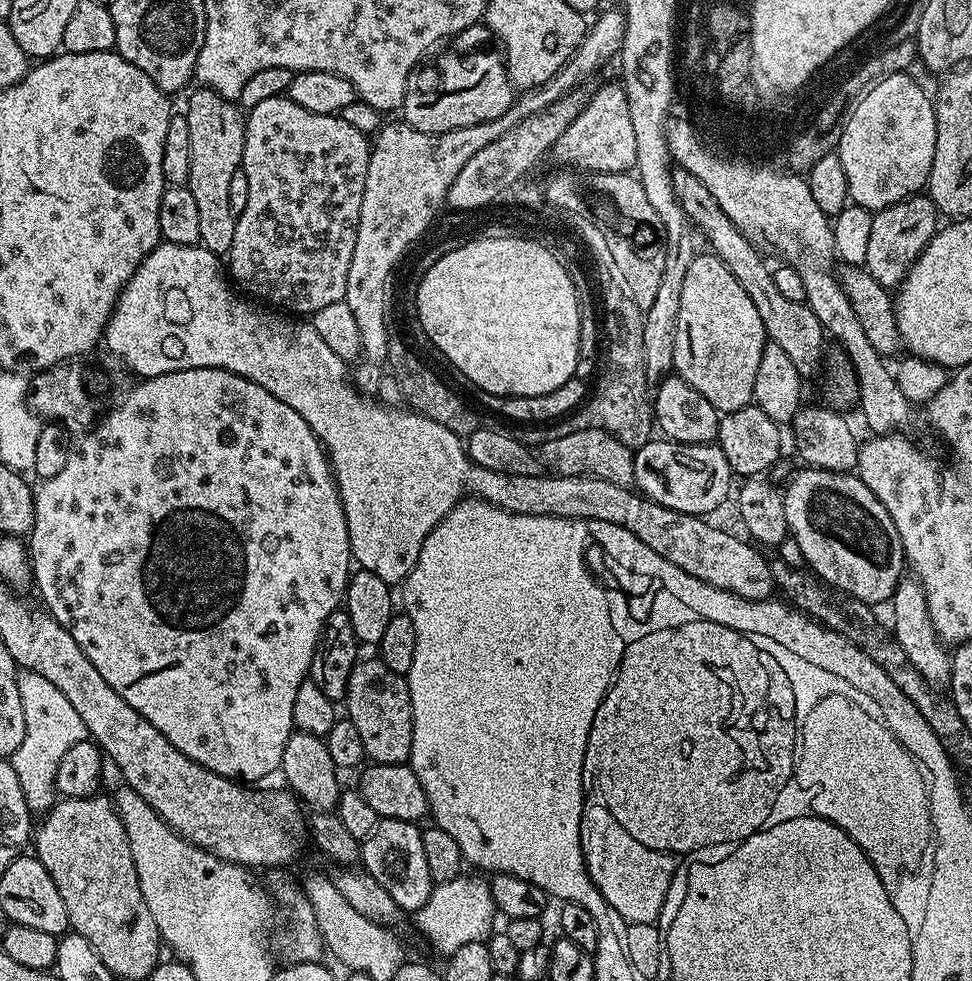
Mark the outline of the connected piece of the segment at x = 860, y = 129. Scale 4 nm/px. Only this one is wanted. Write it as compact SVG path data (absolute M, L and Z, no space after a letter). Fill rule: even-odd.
M907 71L890 74L878 82L864 98L856 100L854 107L847 113L846 119L843 121L842 127L838 132L838 155L842 162L842 170L846 170L846 182L848 183L848 195L851 203L857 204L860 208L872 208L871 210L879 210L896 204L900 200L906 200L910 196L917 195L927 185L928 175L932 169L934 162L934 146L936 145L936 106L933 97L924 93L924 88L918 81L912 77Z

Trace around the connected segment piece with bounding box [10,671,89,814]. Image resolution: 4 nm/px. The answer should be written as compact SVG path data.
M21 671L16 681L18 698L22 698L22 714L26 718L26 734L22 738L22 746L14 750L10 762L14 766L14 774L18 774L18 786L22 786L29 809L43 814L58 796L56 775L62 754L66 754L70 746L89 739L89 734L82 718L78 718L78 710L70 706L66 694L62 694L62 690L58 690L58 686L53 686L47 678L42 678L42 674Z

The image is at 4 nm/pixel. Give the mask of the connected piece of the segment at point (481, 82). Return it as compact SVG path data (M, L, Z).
M499 51L444 52L435 56L408 75L403 123L426 134L442 134L462 130L462 126L490 122L512 107L514 89L508 79L508 65Z

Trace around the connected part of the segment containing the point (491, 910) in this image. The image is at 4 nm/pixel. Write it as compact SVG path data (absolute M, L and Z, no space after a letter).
M461 874L450 882L436 884L414 920L438 951L450 954L458 950L458 946L466 946L466 942L487 941L494 931L492 923L498 920L498 913L487 883Z

